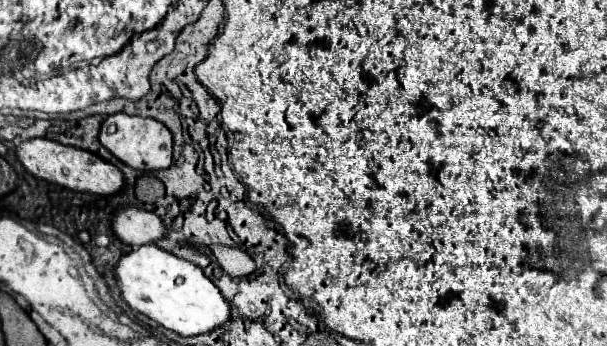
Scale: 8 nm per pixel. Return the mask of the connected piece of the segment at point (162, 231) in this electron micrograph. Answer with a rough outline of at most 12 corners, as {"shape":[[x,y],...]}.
{"shape":[[134,206],[114,214],[114,232],[134,248],[168,236],[158,214]]}

